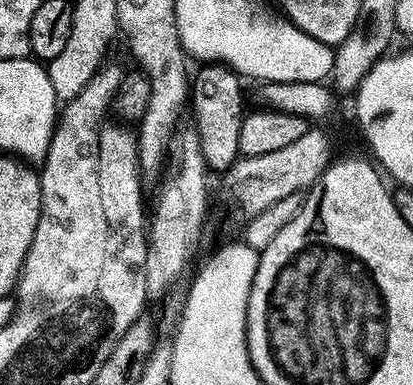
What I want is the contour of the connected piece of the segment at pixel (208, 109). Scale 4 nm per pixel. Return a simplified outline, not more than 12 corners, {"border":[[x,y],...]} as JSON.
{"border":[[218,62],[193,76],[199,144],[225,174],[241,156],[244,81]]}

